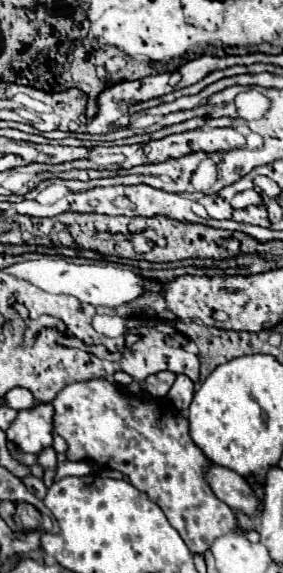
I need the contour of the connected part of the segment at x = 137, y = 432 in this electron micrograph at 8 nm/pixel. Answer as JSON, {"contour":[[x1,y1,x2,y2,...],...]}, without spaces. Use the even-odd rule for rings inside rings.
{"contour":[[88,379,66,385,52,407,54,431,68,443,68,461,104,461,108,469,124,473,166,513,192,553,204,555,218,537,240,531,236,513,206,483,210,461,192,441,188,417,168,399,134,395,108,379]]}

